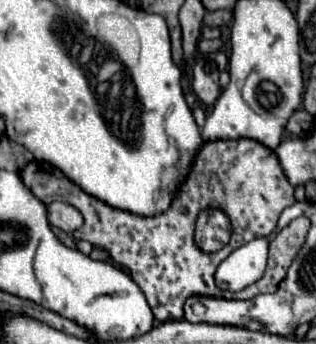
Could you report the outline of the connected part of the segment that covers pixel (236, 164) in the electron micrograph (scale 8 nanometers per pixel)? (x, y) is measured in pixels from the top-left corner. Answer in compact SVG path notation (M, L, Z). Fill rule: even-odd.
M251 139L205 141L203 147L195 153L189 175L183 179L181 189L175 193L169 209L153 217L143 217L123 209L113 209L111 205L85 193L71 179L67 179L57 167L45 161L31 161L21 169L21 177L23 183L31 189L31 193L43 203L59 199L81 211L85 223L81 229L73 233L73 237L87 239L89 243L111 251L113 261L129 269L129 275L145 293L147 303L157 321L181 319L183 303L191 295L251 299L257 297L259 293L273 293L283 281L287 267L297 257L297 253L279 253L279 249L271 245L267 269L257 283L237 293L233 291L223 293L213 281L215 269L231 251L235 251L237 247L245 245L255 237L271 235L277 227L279 213L295 201L293 185L287 181L275 153ZM203 207L221 207L231 217L233 223L231 243L227 243L221 251L211 255L199 251L191 239L193 223L197 219L199 209Z

